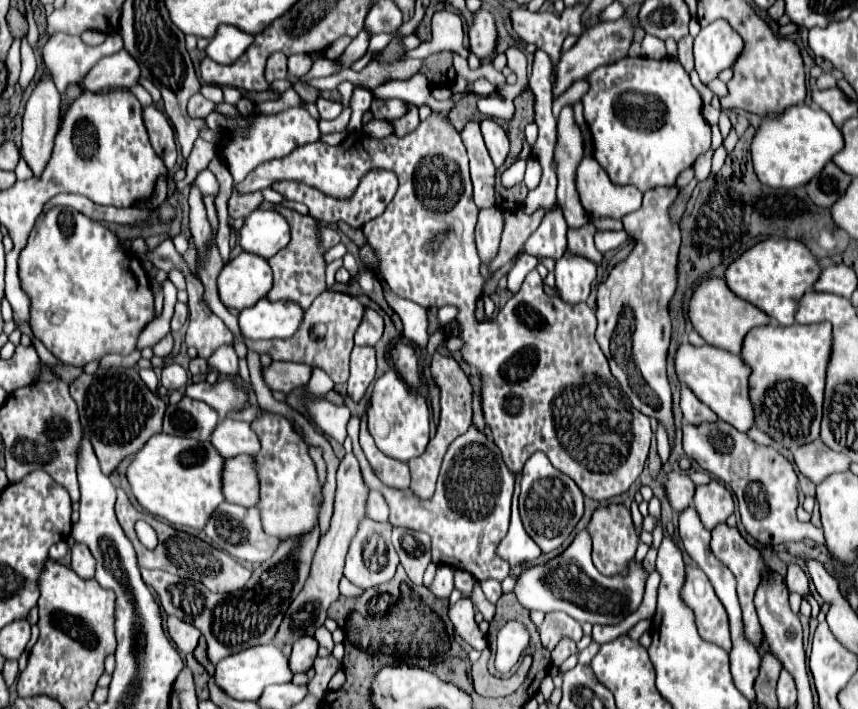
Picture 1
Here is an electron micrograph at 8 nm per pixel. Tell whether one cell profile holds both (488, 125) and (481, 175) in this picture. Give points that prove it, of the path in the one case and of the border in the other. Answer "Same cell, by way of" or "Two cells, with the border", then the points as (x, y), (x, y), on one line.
Two cells, with the border (480, 121), (486, 148), (497, 169)

